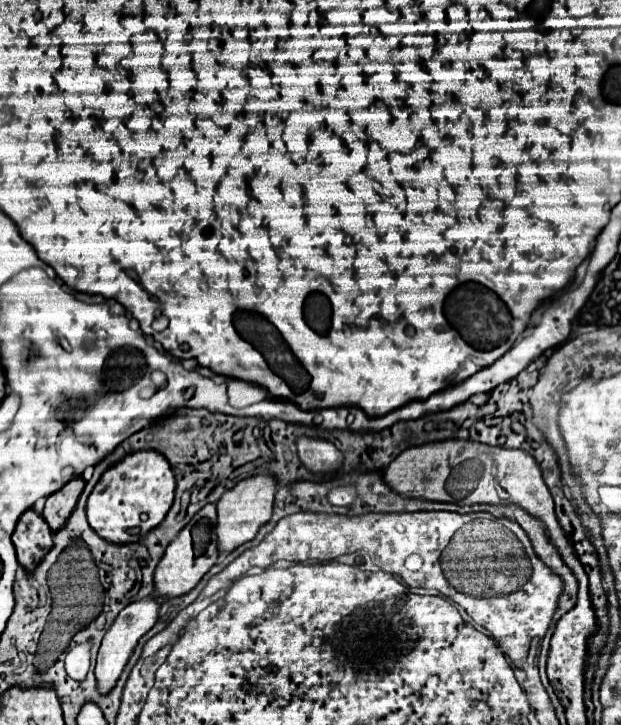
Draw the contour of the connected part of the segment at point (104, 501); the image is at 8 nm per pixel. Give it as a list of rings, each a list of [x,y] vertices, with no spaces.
[[[134,451],[122,461],[108,467],[94,485],[86,513],[92,529],[112,543],[140,541],[144,533],[154,529],[166,517],[174,501],[174,473],[170,463],[158,451]]]

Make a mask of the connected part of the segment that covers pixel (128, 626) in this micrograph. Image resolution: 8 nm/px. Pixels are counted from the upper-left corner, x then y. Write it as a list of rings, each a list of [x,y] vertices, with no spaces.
[[[144,597],[144,599],[138,599],[138,601],[132,601],[128,603],[120,613],[118,617],[114,619],[114,623],[110,625],[110,629],[106,631],[104,639],[102,639],[102,645],[98,649],[98,663],[96,663],[96,679],[98,679],[98,689],[100,693],[108,693],[114,683],[118,681],[126,661],[130,659],[136,643],[140,641],[140,637],[144,633],[148,633],[156,621],[158,621],[158,611],[160,611],[160,603],[156,601],[156,597]]]

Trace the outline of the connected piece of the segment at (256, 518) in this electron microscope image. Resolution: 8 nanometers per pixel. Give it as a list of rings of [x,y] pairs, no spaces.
[[[258,473],[248,479],[238,481],[232,489],[228,489],[220,501],[216,503],[218,507],[218,521],[216,521],[216,535],[218,535],[218,549],[220,551],[232,551],[238,545],[250,541],[256,537],[258,529],[270,521],[272,517],[272,505],[274,505],[274,495],[278,491],[278,481],[270,473]]]

